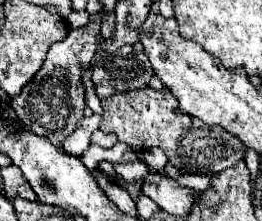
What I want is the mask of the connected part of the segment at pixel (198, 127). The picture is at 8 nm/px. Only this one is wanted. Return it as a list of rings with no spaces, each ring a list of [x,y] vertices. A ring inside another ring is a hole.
[[[139,87],[123,93],[117,91],[115,95],[101,99],[101,105],[101,131],[115,133],[119,141],[127,143],[135,151],[159,147],[167,157],[181,157],[181,173],[215,175],[245,159],[245,145],[239,137],[223,131],[219,125],[207,125],[201,119],[183,115],[179,107],[175,107],[175,97],[167,89]]]

